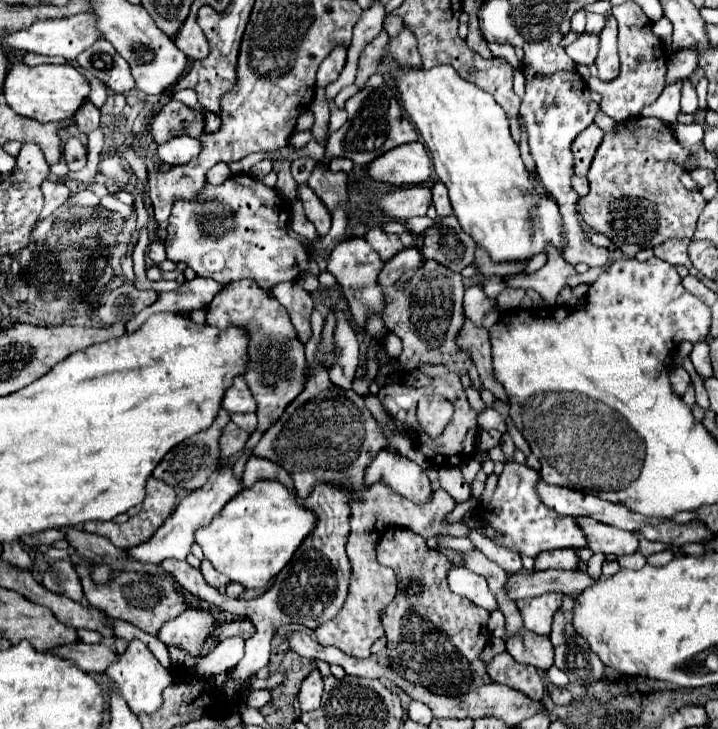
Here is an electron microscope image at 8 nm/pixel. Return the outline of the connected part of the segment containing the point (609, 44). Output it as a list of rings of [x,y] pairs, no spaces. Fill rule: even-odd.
[[[610,14],[606,18],[606,26],[600,34],[600,48],[598,48],[598,58],[596,58],[596,68],[598,68],[598,78],[600,80],[612,80],[618,76],[618,50],[616,50],[616,20]]]

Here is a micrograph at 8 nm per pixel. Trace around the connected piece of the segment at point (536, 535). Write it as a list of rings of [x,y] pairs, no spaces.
[[[506,462],[504,472],[500,474],[498,486],[494,490],[492,502],[484,504],[484,522],[494,528],[496,536],[492,542],[498,546],[506,546],[510,550],[516,550],[520,554],[536,558],[544,550],[556,550],[556,548],[584,548],[586,540],[578,524],[570,516],[560,516],[554,510],[546,508],[540,498],[536,496],[536,478],[540,474],[524,464],[518,462]]]

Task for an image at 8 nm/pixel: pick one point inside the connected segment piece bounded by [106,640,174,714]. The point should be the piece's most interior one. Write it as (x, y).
(141, 678)

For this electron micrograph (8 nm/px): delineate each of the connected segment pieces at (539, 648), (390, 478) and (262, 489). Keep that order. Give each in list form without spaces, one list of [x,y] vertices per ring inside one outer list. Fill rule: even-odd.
[[[522,630],[506,638],[506,652],[522,664],[532,664],[540,670],[548,670],[554,664],[554,648],[548,636],[532,634],[530,630]]]
[[[380,450],[374,458],[374,462],[366,470],[366,482],[384,482],[392,492],[422,504],[430,498],[430,480],[426,472],[408,460],[406,456],[400,456],[390,450]]]
[[[262,480],[234,496],[208,526],[196,530],[194,540],[216,570],[244,588],[260,590],[288,564],[314,522],[316,518],[280,482]]]

